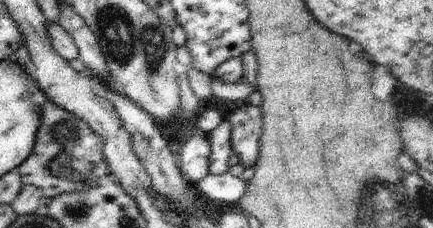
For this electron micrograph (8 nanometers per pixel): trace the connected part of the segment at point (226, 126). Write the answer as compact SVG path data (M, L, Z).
M227 118L216 130L209 133L213 144L213 163L210 173L222 176L231 171L231 157L236 153L233 145L233 124Z

